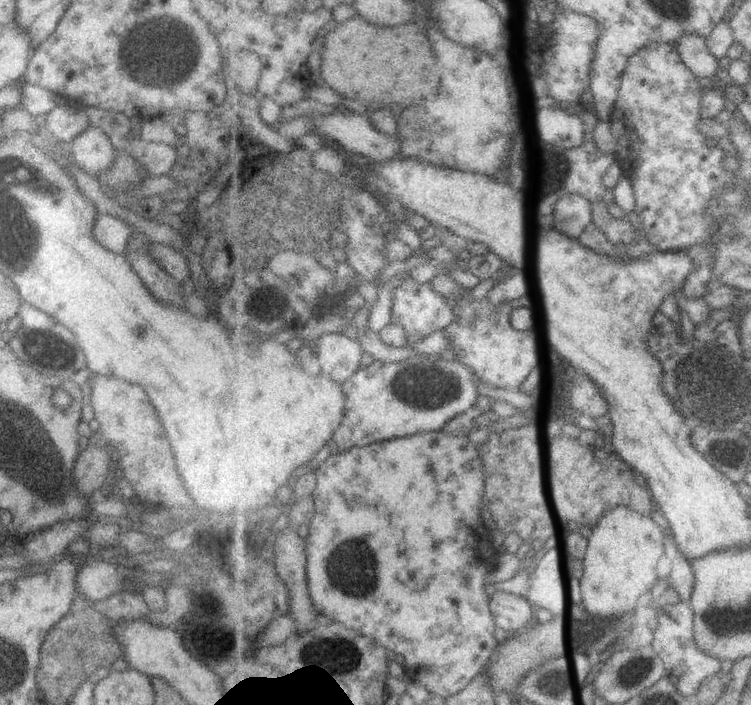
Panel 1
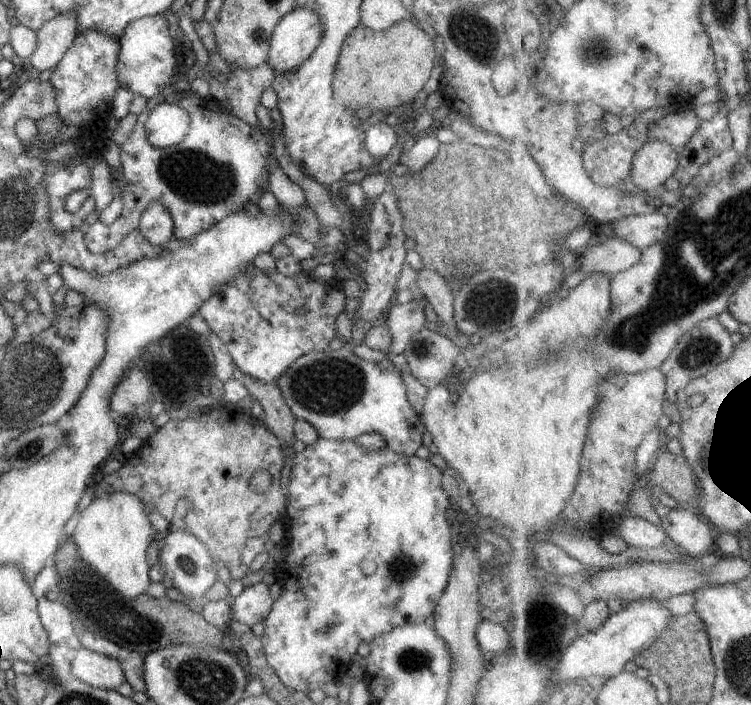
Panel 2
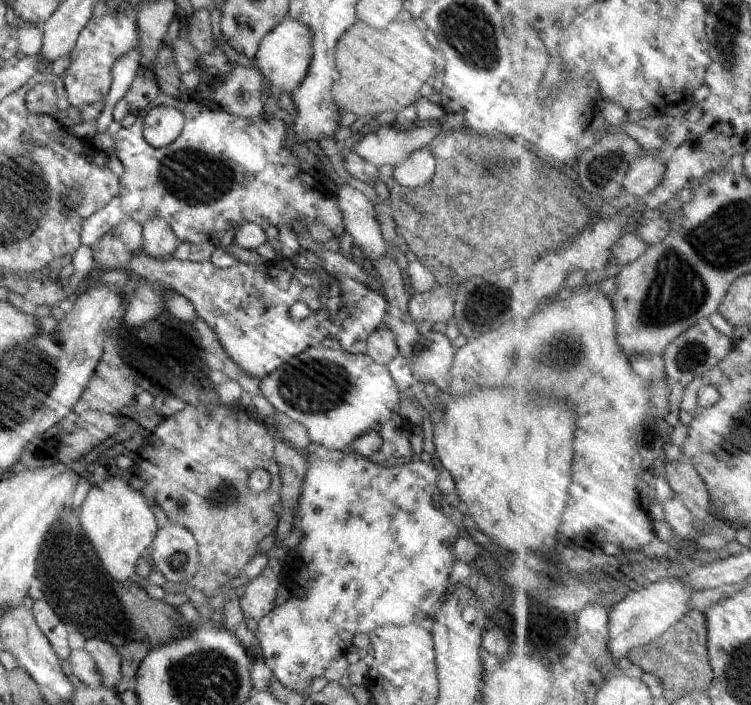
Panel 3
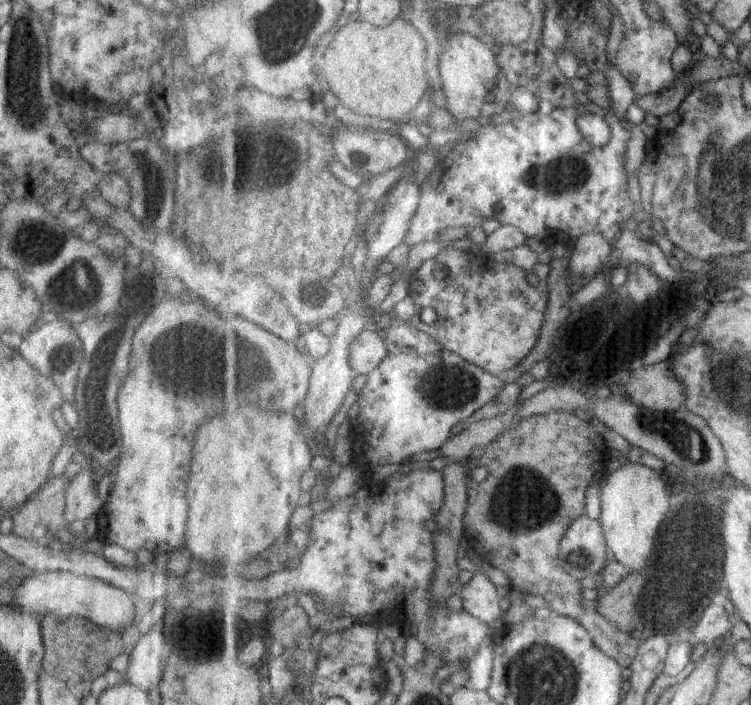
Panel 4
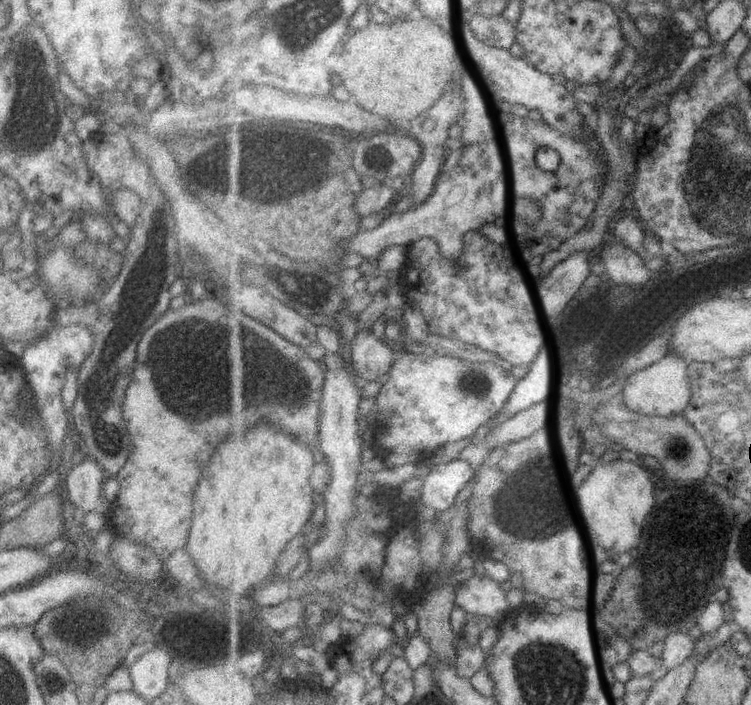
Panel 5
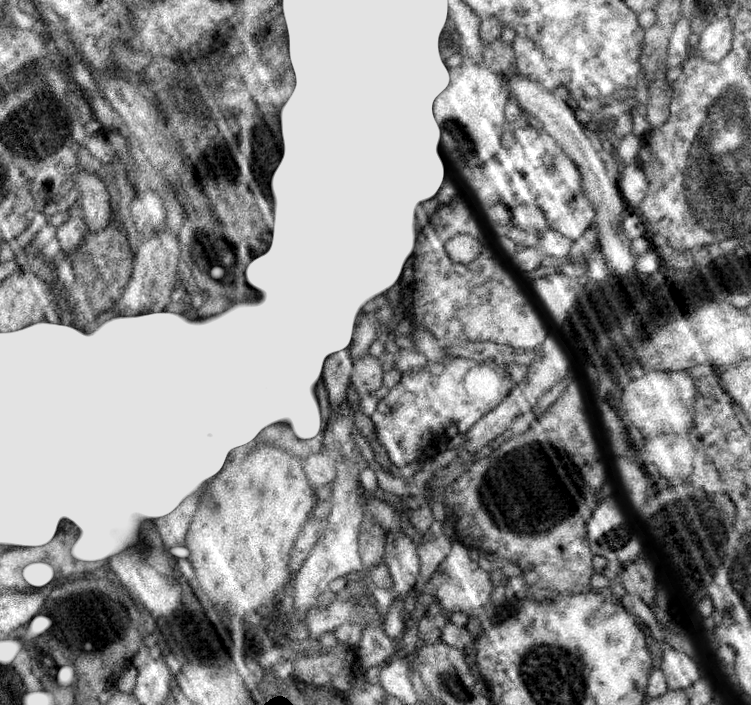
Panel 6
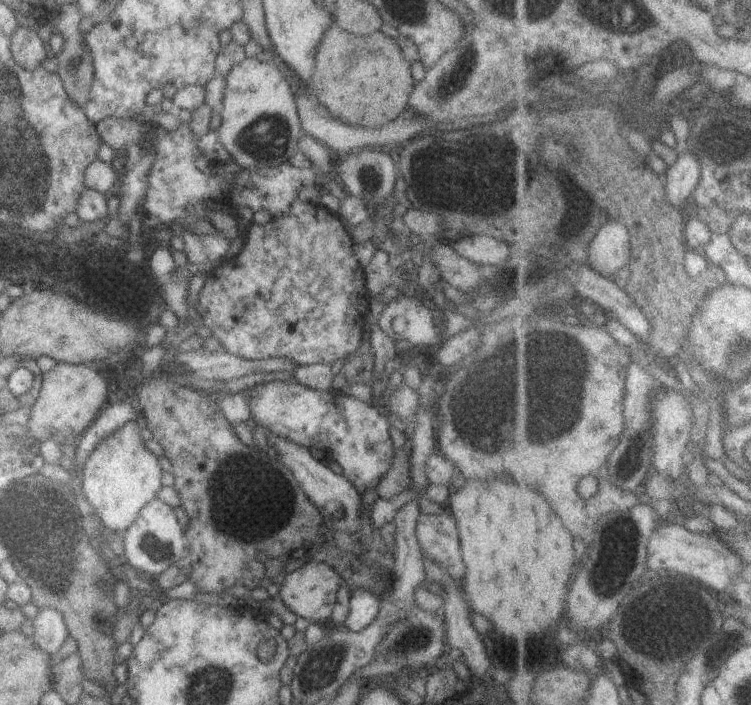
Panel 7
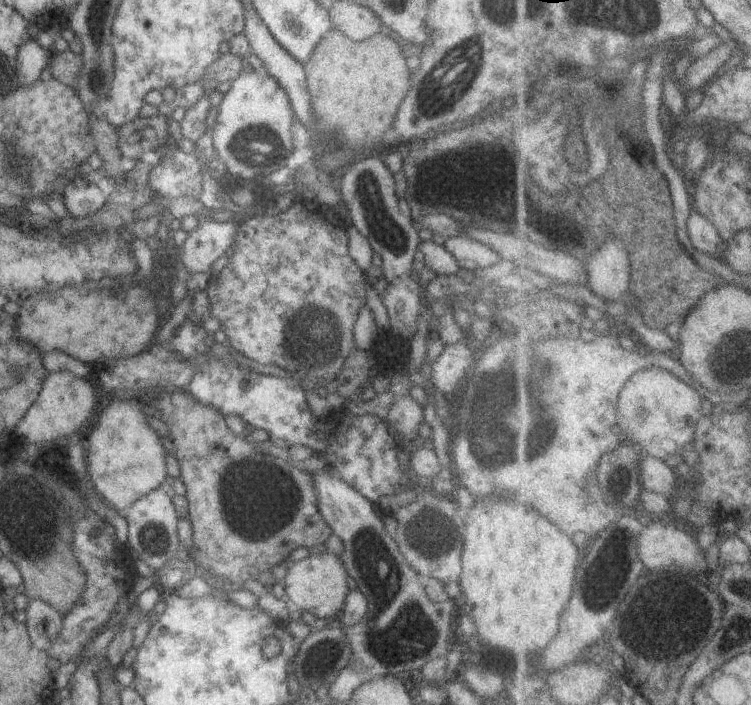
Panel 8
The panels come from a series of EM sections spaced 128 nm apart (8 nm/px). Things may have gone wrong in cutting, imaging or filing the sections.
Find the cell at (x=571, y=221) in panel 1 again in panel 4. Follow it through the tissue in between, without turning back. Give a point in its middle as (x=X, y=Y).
(x=590, y=256)

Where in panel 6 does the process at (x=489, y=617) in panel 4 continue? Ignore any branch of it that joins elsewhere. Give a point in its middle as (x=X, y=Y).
(x=460, y=587)

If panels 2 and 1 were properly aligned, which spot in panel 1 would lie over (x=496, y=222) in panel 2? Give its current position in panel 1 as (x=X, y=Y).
(x=263, y=221)

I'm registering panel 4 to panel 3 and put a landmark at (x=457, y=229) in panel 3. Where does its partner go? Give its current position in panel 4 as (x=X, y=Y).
(x=293, y=229)

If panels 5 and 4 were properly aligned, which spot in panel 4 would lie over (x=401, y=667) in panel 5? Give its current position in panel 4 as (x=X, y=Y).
(x=394, y=669)

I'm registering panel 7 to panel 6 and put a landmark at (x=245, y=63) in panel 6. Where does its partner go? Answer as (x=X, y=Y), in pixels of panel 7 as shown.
(x=523, y=74)

